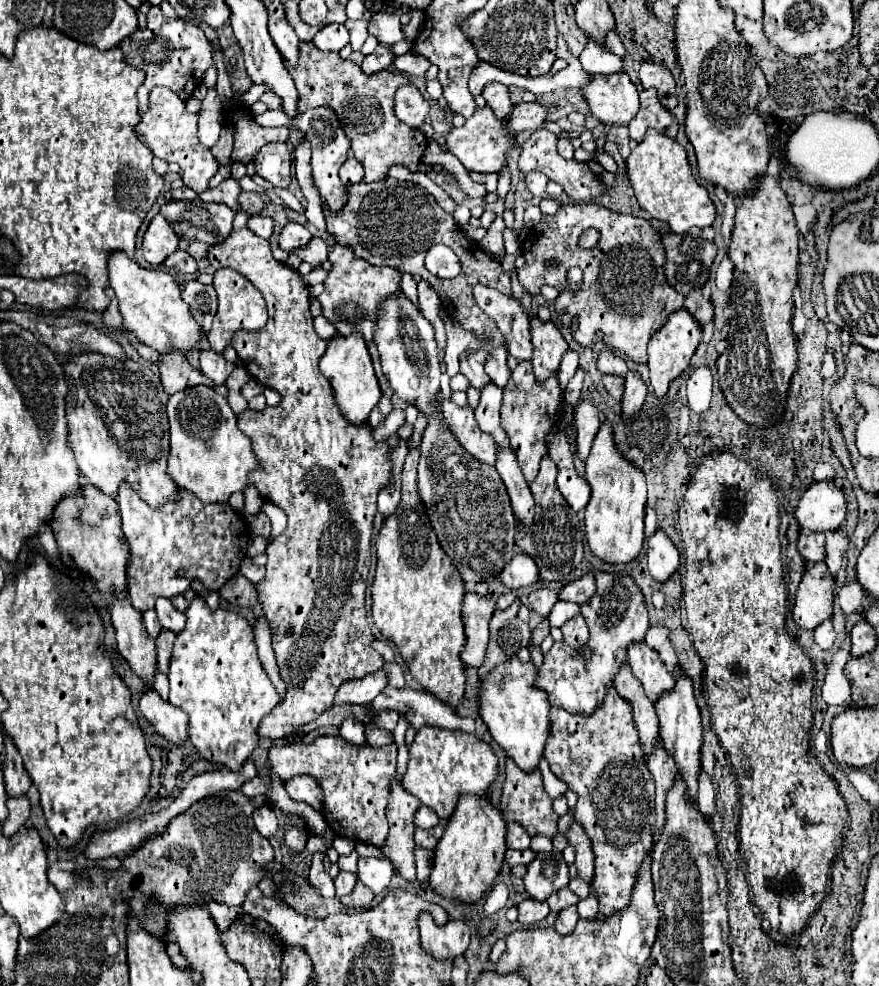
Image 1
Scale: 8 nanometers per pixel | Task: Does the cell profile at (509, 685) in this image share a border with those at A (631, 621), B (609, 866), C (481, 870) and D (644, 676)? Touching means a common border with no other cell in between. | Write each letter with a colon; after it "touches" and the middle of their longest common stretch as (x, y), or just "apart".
A: touches (542, 688)
B: touches (547, 731)
C: apart
D: apart

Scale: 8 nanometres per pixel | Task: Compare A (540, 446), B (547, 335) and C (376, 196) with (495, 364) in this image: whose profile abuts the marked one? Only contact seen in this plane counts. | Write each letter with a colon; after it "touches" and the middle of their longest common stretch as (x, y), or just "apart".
A: touches (508, 380)
B: apart
C: touches (486, 358)

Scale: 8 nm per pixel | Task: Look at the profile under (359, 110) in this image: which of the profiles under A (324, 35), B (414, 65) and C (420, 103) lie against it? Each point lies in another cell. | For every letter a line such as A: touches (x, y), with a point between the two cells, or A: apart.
A: touches (321, 49)
B: touches (402, 73)
C: touches (396, 114)

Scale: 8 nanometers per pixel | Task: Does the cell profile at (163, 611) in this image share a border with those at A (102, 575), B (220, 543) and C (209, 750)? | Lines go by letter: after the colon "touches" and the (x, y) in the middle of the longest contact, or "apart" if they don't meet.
A: apart
B: touches (158, 598)
C: touches (185, 622)

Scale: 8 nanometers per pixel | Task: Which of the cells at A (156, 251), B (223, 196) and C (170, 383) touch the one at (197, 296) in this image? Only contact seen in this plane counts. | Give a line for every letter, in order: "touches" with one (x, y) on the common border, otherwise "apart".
A: apart
B: apart
C: apart

